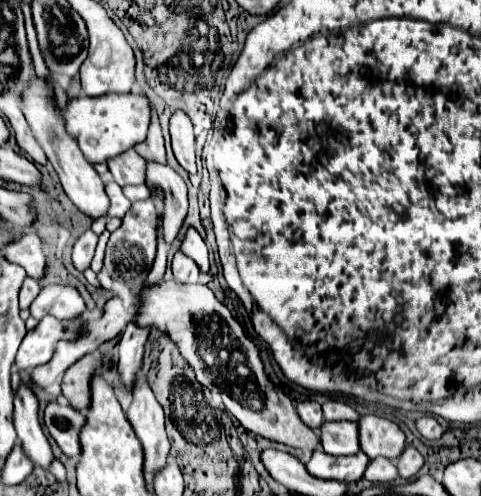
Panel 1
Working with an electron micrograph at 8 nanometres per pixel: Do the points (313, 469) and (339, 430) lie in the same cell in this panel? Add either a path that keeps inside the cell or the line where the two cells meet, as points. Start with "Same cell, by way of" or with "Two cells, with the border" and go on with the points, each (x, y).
Two cells, with the border (320, 447), (328, 455), (333, 456), (352, 456), (358, 453), (359, 450)

